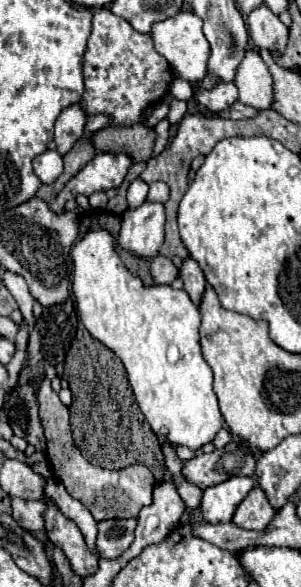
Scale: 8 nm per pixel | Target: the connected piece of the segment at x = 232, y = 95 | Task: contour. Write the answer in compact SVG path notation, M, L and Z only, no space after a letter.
M232 82L218 84L212 90L200 90L198 84L194 84L192 88L194 88L194 94L196 94L196 100L212 112L224 112L238 100L238 88Z

